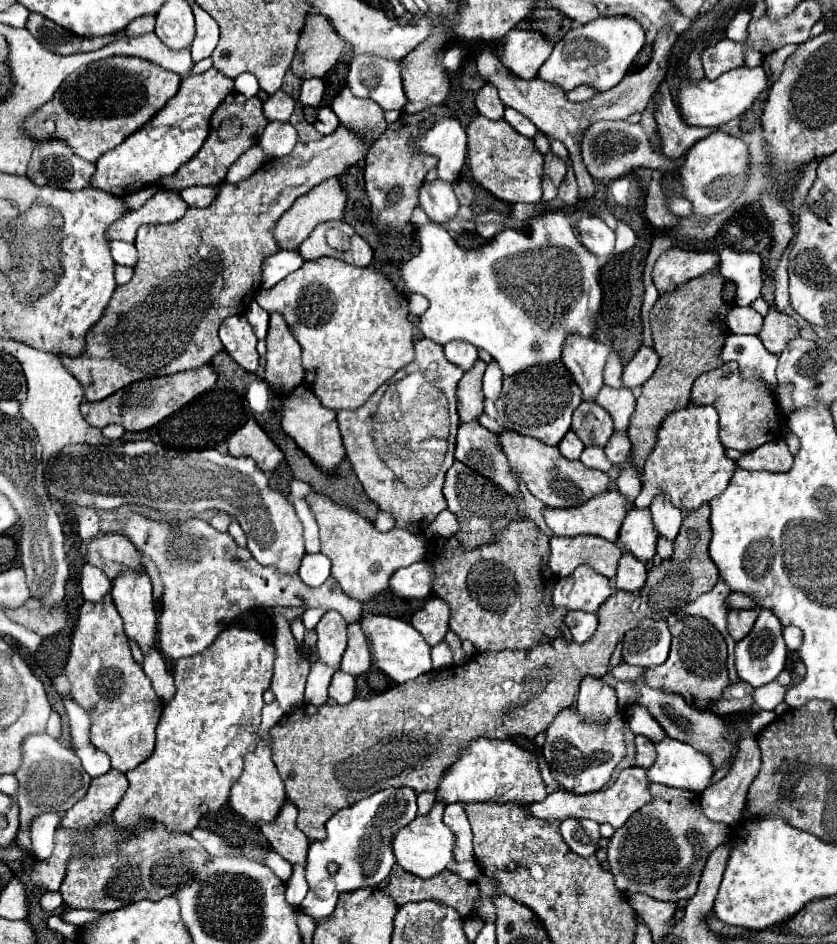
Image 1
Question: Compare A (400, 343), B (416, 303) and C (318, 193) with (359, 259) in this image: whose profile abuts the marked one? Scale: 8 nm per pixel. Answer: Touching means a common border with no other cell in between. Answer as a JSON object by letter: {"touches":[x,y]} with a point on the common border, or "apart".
{"A":{"touches":[338,259]},"B":"apart","C":{"touches":[314,228]}}

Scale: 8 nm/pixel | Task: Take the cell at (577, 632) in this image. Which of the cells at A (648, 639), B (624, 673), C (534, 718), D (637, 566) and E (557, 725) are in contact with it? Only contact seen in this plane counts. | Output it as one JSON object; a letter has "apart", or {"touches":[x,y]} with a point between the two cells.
{"A":"apart","B":"apart","C":{"touches":[590,636]},"D":"apart","E":"apart"}

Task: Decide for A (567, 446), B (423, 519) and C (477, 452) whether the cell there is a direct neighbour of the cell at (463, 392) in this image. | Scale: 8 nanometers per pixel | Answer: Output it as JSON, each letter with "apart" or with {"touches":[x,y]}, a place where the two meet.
{"A":"apart","B":{"touches":[456,398]},"C":{"touches":[467,421]}}

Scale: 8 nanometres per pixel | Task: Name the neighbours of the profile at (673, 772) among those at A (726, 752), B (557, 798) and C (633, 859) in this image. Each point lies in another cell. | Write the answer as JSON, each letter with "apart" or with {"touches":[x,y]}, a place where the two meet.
{"A":{"touches":[694,749]},"B":{"touches":[648,776]},"C":{"touches":[676,787]}}

